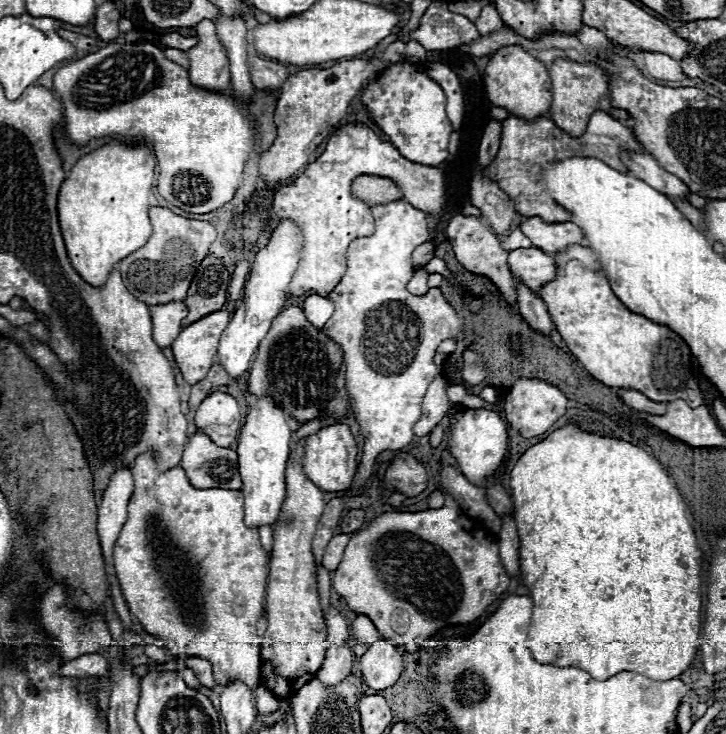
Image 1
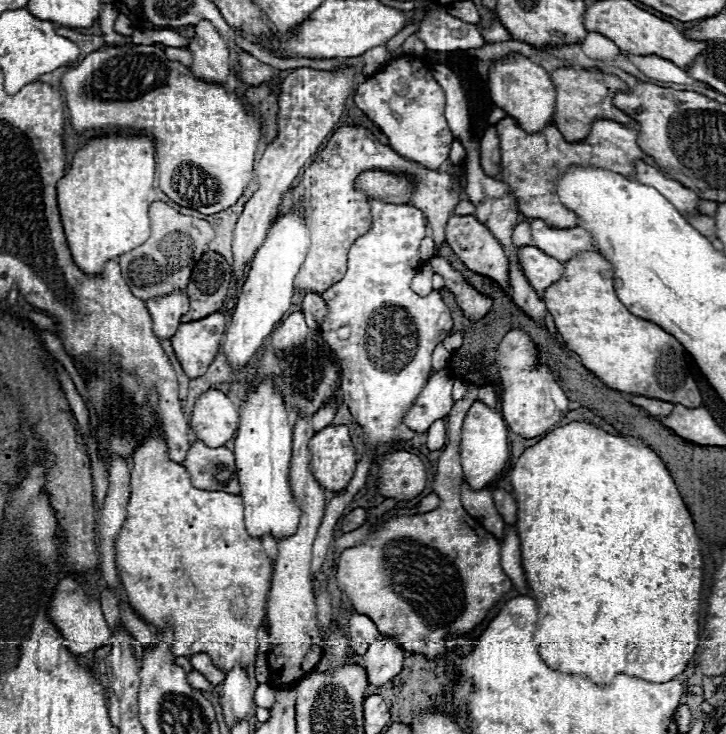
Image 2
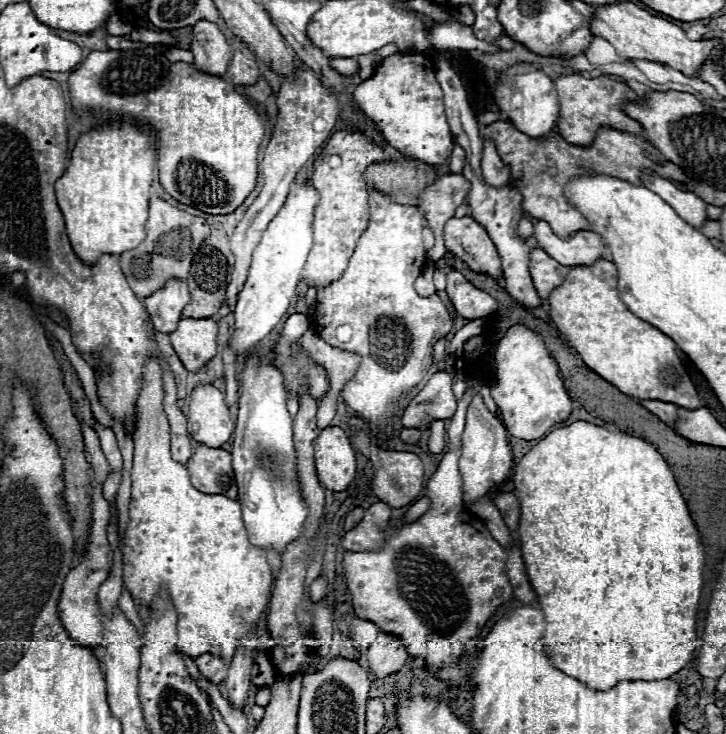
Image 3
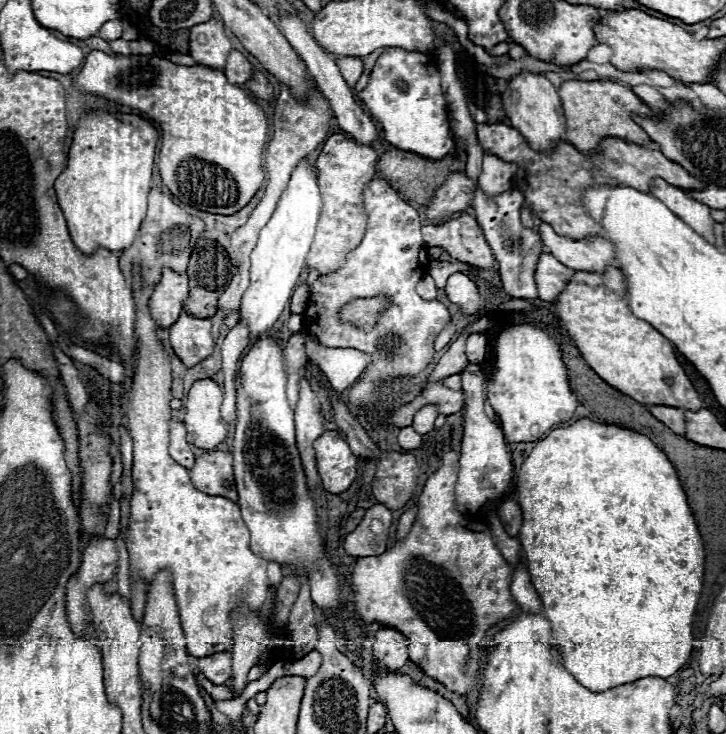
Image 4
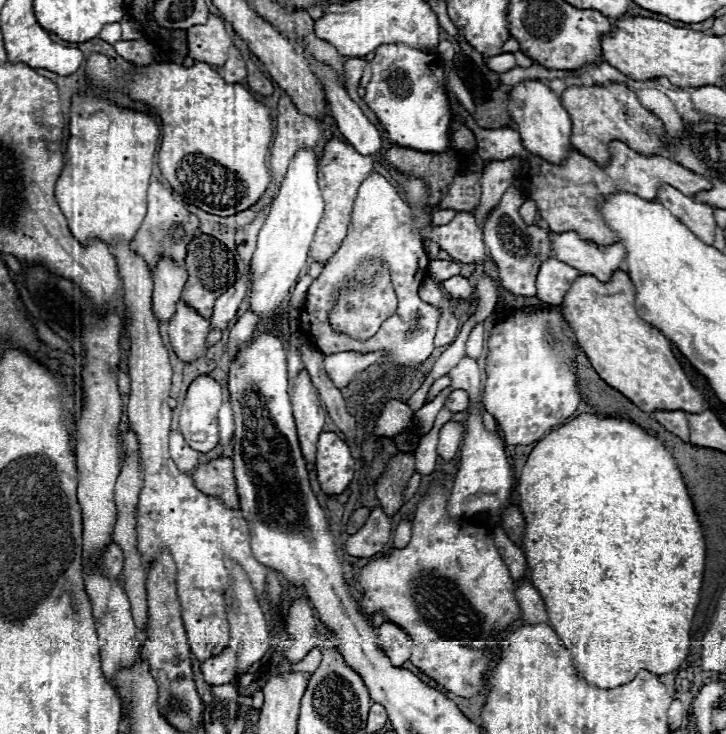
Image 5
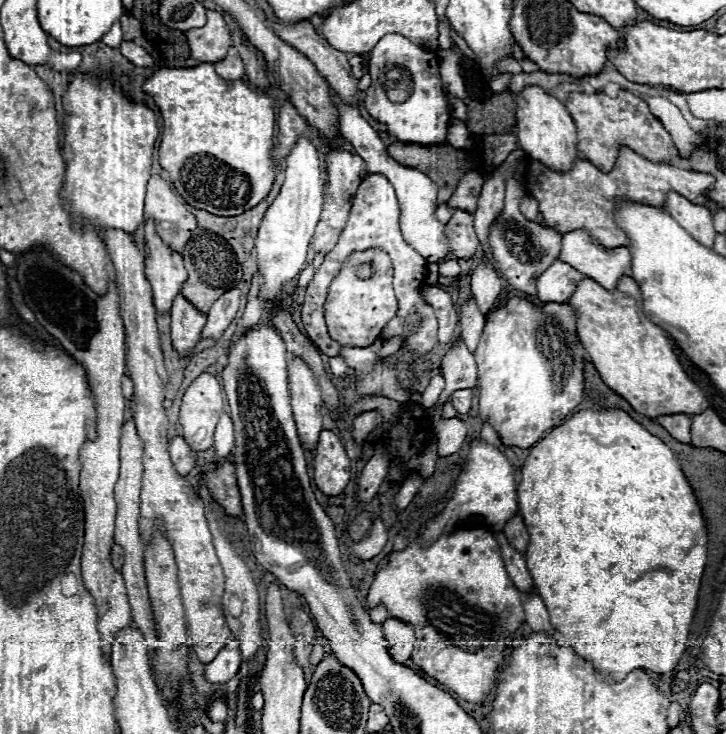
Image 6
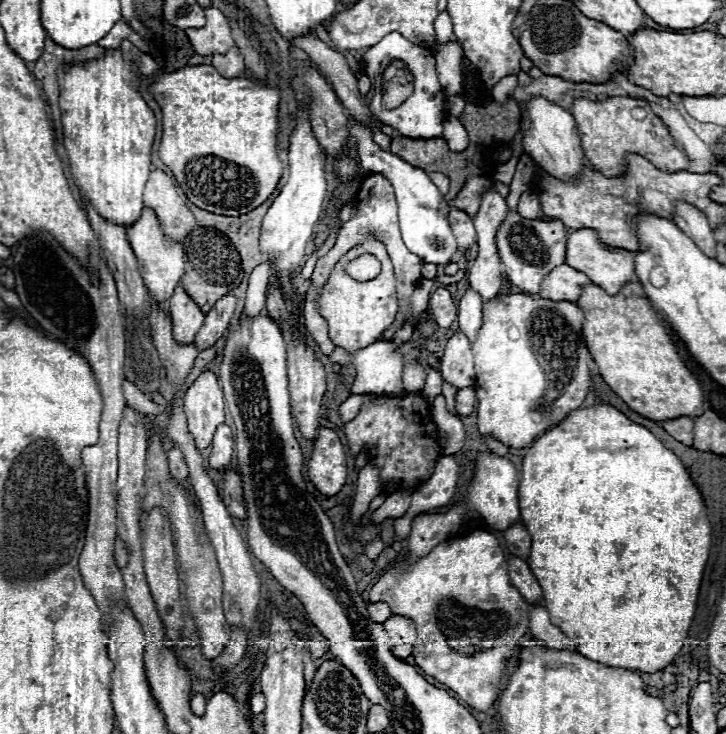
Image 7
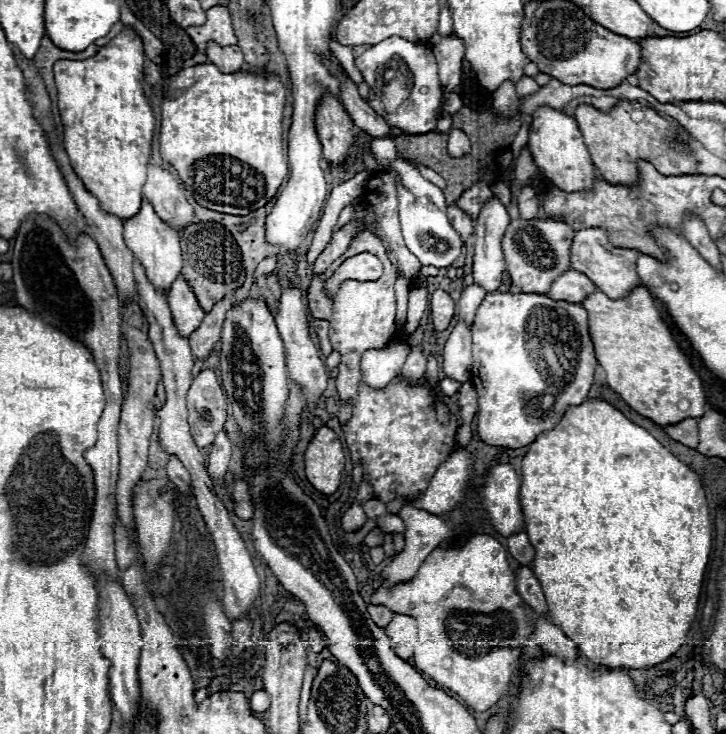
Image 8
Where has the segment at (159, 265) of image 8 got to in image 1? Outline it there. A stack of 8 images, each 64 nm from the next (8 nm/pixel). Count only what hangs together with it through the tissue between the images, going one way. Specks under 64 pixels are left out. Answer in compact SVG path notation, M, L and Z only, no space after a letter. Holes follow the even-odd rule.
M172 302L172 304L158 304L150 308L152 322L154 322L154 340L160 348L172 346L176 336L182 330L182 318L188 314L188 308L184 302Z

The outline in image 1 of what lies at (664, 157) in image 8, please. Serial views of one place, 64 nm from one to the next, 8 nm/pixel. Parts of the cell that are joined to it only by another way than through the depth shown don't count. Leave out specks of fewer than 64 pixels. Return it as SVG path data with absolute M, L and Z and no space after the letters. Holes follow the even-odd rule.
M558 58L558 60L552 62L548 72L550 72L550 80L552 80L552 104L550 104L550 110L548 110L548 118L554 120L554 124L558 128L562 128L564 132L568 132L570 136L582 136L584 130L586 130L590 114L596 112L596 110L604 110L610 116L614 116L616 120L628 118L626 110L610 106L608 76L596 64L592 64L592 62L580 64L580 62Z

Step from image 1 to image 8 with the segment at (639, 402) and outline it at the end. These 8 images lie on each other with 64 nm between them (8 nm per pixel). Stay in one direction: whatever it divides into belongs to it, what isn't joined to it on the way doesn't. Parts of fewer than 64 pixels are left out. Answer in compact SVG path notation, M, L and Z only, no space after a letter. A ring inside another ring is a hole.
M684 418L682 422L664 426L664 430L668 432L670 438L678 440L680 444L684 444L688 448L696 448L698 446L698 426L696 424L698 422L694 418Z

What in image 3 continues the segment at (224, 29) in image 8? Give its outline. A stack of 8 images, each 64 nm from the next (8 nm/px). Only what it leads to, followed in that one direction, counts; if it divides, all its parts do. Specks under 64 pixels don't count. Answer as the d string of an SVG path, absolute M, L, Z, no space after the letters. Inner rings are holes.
M200 20L192 30L190 52L194 54L194 66L210 76L226 76L230 62L230 46L216 24Z

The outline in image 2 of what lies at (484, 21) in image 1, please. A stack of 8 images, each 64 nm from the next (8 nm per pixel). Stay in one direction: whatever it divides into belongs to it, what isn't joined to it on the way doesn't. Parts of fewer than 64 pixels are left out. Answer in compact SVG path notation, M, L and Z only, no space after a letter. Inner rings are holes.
M494 18L490 26L482 28L482 36L484 36L486 42L500 42L500 40L508 40L510 32L500 24L498 18Z

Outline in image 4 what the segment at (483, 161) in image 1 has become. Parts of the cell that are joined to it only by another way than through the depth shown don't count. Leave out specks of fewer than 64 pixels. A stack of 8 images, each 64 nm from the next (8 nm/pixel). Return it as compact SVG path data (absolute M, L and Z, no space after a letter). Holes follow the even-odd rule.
M484 154L482 162L482 174L478 176L478 184L484 190L484 194L494 196L512 186L512 176L516 172L516 164L512 162L502 162L498 156Z

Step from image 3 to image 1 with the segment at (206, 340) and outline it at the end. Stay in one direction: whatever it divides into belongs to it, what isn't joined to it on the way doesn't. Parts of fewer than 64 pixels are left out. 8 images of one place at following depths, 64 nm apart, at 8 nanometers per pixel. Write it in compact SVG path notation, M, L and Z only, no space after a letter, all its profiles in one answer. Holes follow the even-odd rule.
M226 310L212 312L200 318L198 322L186 326L174 340L172 344L174 358L188 384L196 384L208 374L214 362L212 358L216 356L220 334L228 326L228 320L230 312Z

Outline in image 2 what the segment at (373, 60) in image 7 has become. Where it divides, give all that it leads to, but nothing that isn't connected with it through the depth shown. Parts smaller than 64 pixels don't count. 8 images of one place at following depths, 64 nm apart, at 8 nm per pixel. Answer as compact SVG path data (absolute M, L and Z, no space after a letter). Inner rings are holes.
M410 56L390 60L378 74L370 76L356 88L354 102L388 136L390 146L400 156L432 170L440 168L440 164L448 160L454 136L444 118L446 100L424 60Z

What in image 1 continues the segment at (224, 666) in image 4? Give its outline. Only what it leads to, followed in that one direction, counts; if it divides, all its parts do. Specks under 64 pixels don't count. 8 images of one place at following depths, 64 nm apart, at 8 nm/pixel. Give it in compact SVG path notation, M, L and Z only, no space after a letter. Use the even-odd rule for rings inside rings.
M192 656L192 658L184 658L184 664L194 670L196 678L200 680L202 686L206 686L206 688L214 688L214 686L216 686L216 680L214 680L214 676L212 676L212 666L208 664L208 660Z

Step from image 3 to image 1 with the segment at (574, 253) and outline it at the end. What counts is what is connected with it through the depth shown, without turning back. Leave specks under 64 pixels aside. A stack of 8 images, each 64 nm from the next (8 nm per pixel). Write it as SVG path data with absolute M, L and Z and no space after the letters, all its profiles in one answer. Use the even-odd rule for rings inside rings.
M538 216L526 218L518 224L518 228L532 240L532 244L544 252L562 252L568 244L588 246L582 230L574 222L544 222Z

